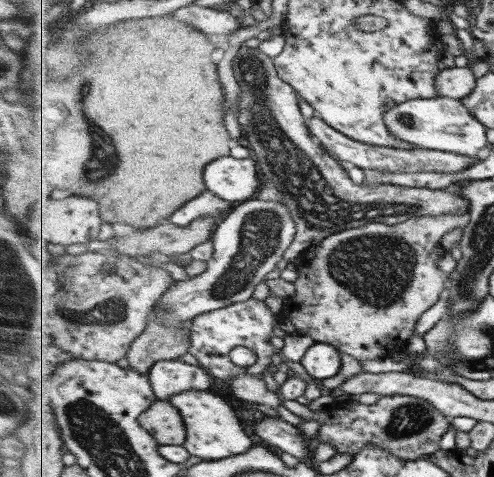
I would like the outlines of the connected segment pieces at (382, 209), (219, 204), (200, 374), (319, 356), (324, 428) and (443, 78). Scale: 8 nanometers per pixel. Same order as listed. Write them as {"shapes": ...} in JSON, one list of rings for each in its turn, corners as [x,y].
{"shapes":[[[[241,45],[233,59],[233,73],[240,87],[240,99],[236,104],[239,112],[238,121],[255,154],[259,178],[263,182],[272,183],[285,195],[284,203],[290,208],[296,222],[297,235],[283,256],[286,263],[294,262],[299,255],[327,237],[348,229],[365,227],[372,223],[397,225],[418,216],[462,215],[464,212],[470,212],[470,202],[455,190],[411,188],[396,184],[370,185],[367,182],[355,184],[349,178],[347,168],[314,140],[310,128],[305,124],[305,117],[301,114],[299,96],[295,88],[281,79],[274,59],[258,47],[247,48]]],[[[205,190],[201,195],[186,202],[183,207],[175,211],[169,222],[179,225],[190,225],[201,217],[215,217],[221,220],[236,204],[219,198],[214,192]]],[[[181,359],[159,361],[148,375],[157,398],[163,400],[183,391],[207,391],[213,384],[212,374],[203,366],[187,364]]],[[[316,342],[302,358],[301,364],[306,372],[313,378],[322,380],[339,374],[341,370],[341,354],[332,344]]],[[[386,396],[371,405],[334,403],[324,410],[311,412],[308,404],[300,400],[283,399],[290,412],[321,423],[319,442],[333,445],[338,454],[359,455],[367,445],[377,445],[402,460],[418,460],[441,451],[441,438],[449,430],[450,420],[428,400],[415,396]]],[[[470,64],[462,68],[447,67],[437,76],[437,89],[441,97],[462,100],[477,88],[477,80]]]]}

